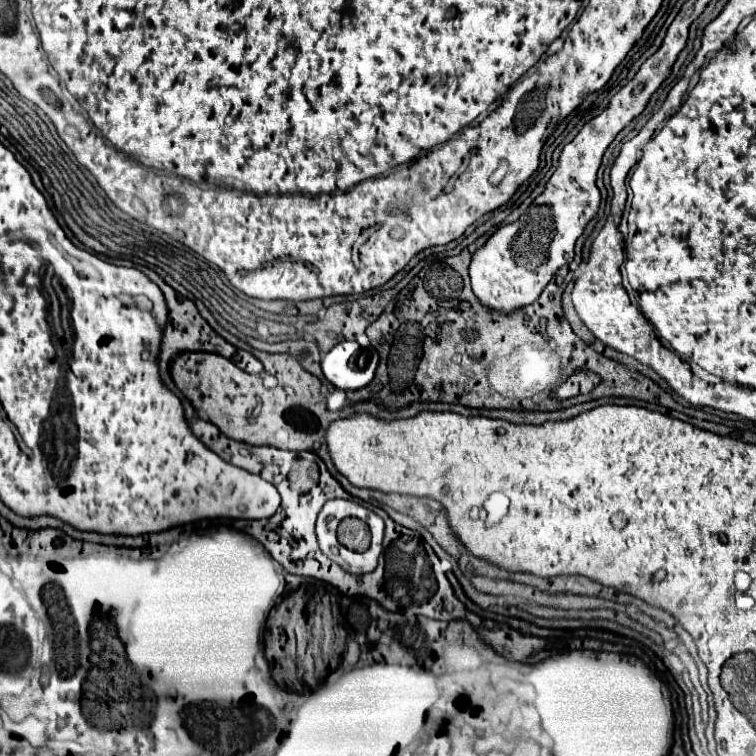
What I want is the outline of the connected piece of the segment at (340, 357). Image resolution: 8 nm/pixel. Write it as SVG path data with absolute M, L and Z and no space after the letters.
M341 341L321 361L323 375L337 389L361 389L375 377L379 353L369 345L361 347L357 341Z

